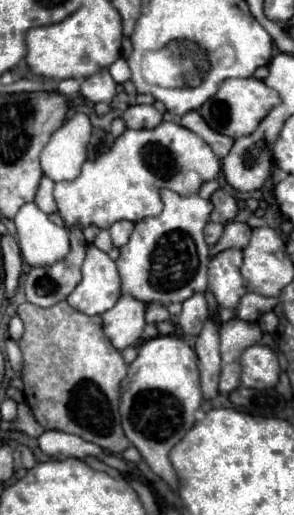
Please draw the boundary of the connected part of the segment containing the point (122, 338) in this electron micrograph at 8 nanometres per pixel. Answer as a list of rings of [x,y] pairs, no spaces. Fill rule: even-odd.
[[[120,296],[116,306],[102,314],[104,334],[116,350],[124,350],[128,346],[138,344],[142,330],[146,326],[144,312],[146,306],[142,302],[136,302],[128,296]]]

